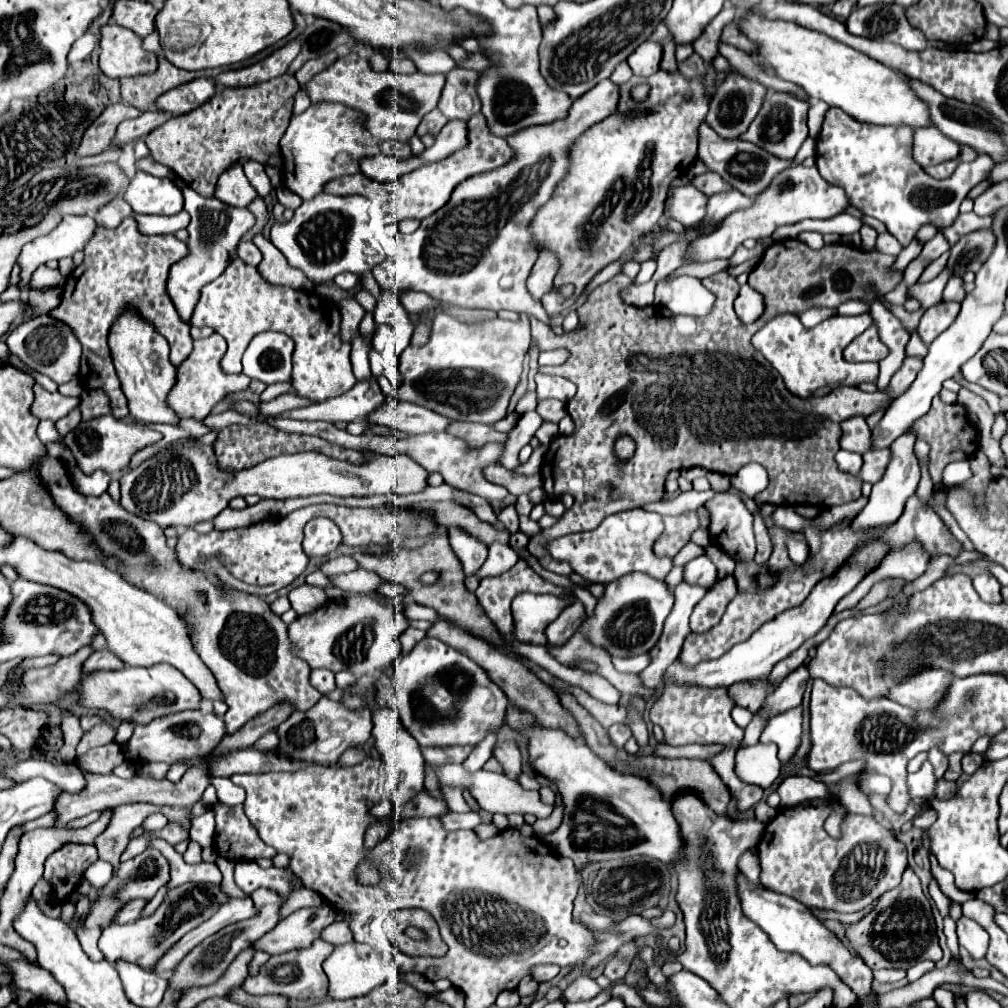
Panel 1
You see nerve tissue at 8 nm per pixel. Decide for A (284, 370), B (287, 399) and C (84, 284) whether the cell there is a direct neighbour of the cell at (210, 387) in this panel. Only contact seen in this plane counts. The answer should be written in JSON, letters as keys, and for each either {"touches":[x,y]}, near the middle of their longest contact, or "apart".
{"A":{"touches":[247,375]},"B":"apart","C":{"touches":[187,355]}}

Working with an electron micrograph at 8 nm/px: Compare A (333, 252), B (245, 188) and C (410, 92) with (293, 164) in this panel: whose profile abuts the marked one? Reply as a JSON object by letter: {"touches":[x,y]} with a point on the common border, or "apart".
{"A":{"touches":[313,197]},"B":"apart","C":{"touches":[356,111]}}

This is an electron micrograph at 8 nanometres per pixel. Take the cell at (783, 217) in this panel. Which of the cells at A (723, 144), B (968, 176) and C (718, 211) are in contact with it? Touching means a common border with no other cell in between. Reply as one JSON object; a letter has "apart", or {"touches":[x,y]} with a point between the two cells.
{"A":{"touches":[770,182]},"B":{"touches":[833,184]},"C":{"touches":[740,210]}}

